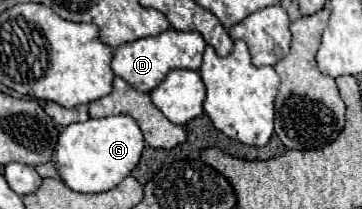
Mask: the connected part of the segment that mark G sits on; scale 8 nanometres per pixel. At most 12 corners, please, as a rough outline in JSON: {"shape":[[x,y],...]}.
{"shape":[[133,117],[71,123],[55,169],[71,191],[105,193],[139,163]]}

